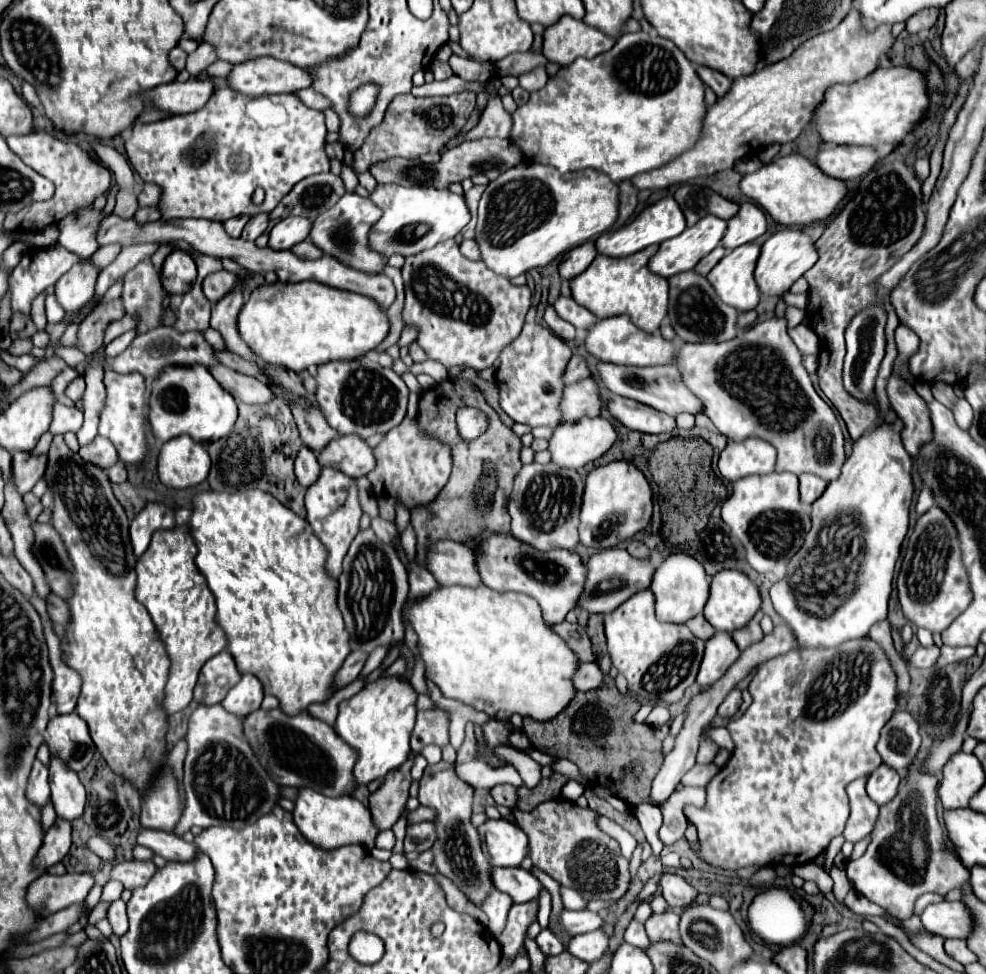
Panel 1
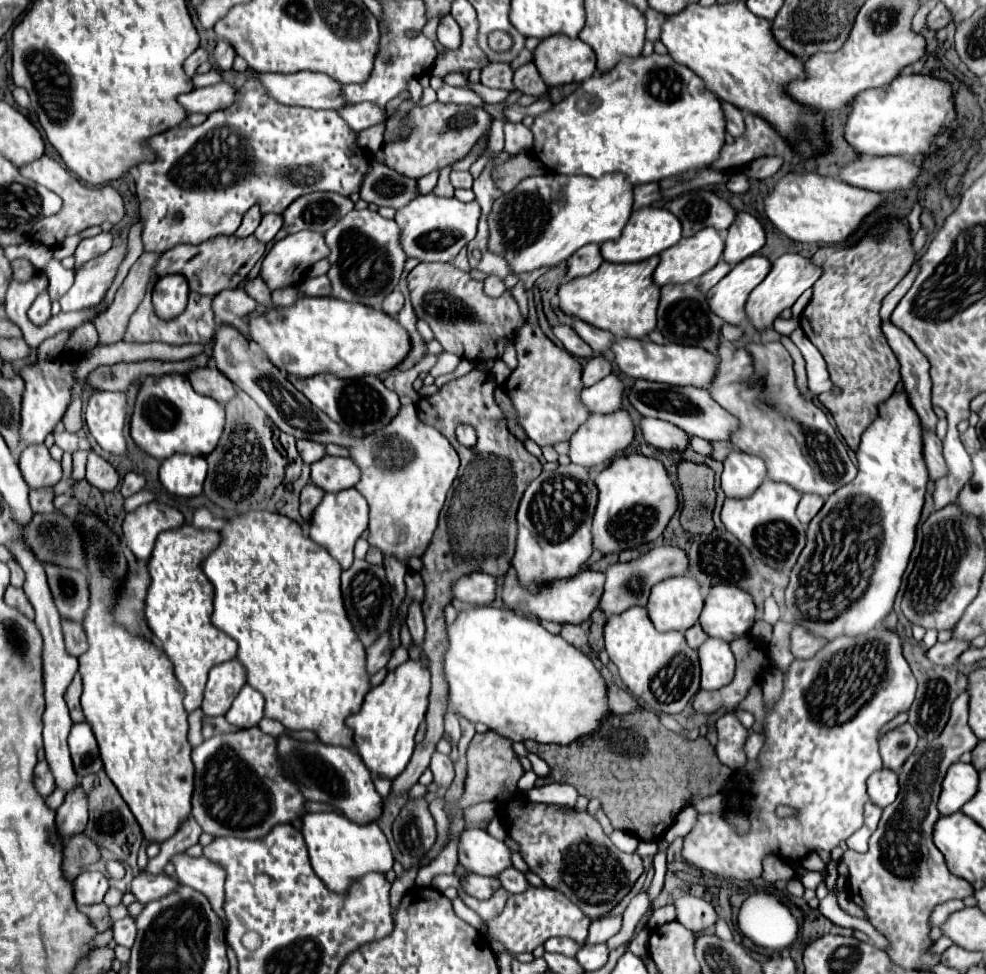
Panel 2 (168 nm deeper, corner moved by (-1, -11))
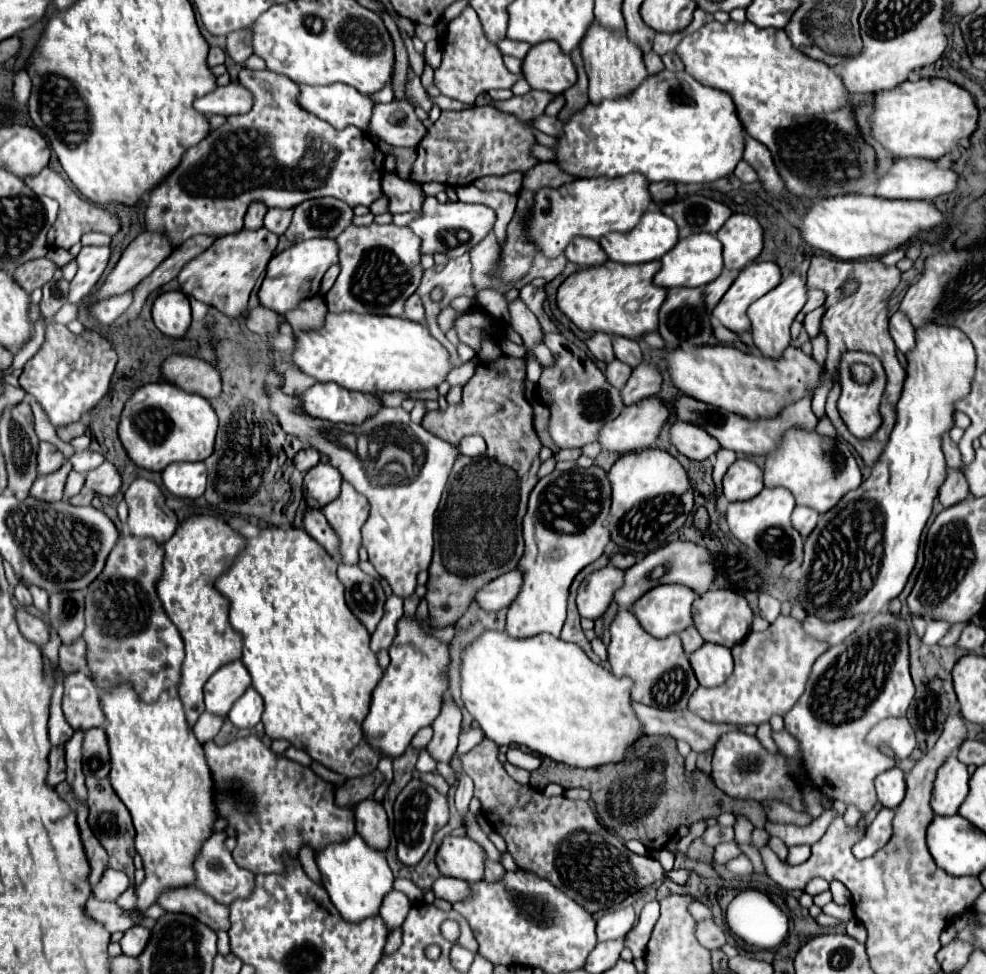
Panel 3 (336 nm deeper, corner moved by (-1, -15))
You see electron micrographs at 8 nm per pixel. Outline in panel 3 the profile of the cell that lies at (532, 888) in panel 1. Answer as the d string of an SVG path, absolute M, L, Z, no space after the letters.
M439 876L435 882L433 882L433 894L435 898L443 898L447 902L457 902L457 900L463 900L465 896L469 896L469 884L463 882L463 880L457 880L457 878L447 878L447 876Z

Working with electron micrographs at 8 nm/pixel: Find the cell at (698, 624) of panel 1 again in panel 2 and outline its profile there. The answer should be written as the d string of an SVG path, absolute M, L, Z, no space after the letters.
M695 624L695 626L691 626L691 628L685 632L685 638L687 638L687 644L697 650L709 636L703 632L703 628L701 628L699 624Z

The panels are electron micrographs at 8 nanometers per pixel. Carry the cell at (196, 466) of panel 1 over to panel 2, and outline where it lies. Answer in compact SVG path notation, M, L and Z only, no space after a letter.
M173 454L161 462L159 480L175 496L199 496L207 476L207 462L201 456Z

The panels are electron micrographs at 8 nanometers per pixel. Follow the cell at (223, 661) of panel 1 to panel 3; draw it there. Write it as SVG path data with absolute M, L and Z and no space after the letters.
M241 660L223 664L205 684L207 712L227 716L231 706L251 686L251 676Z

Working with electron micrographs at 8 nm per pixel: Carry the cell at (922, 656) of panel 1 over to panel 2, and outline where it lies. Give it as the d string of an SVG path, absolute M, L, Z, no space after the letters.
M949 640L945 644L937 642L933 648L927 650L927 658L933 662L933 664L939 664L939 666L953 666L957 656L961 652L965 652L969 648L967 642L961 642L961 640Z

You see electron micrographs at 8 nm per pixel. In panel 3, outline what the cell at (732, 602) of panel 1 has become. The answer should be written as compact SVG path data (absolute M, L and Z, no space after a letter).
M715 588L697 596L693 602L693 624L705 642L731 648L733 644L745 640L745 636L751 632L751 620L753 620L753 612L747 600L741 594L731 592L731 590Z

